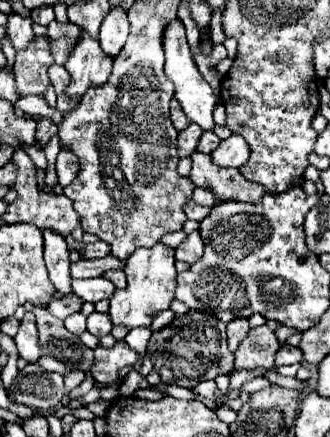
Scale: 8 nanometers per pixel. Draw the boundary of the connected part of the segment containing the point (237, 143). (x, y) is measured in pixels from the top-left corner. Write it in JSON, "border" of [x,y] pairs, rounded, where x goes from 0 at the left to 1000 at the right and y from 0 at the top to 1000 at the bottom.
{"border":[[[703,307],[697,316],[673,320],[667,334],[642,348],[648,375],[667,375],[667,380],[727,384],[752,371],[752,362],[758,362],[758,339],[752,339],[745,320],[721,307]]]}

